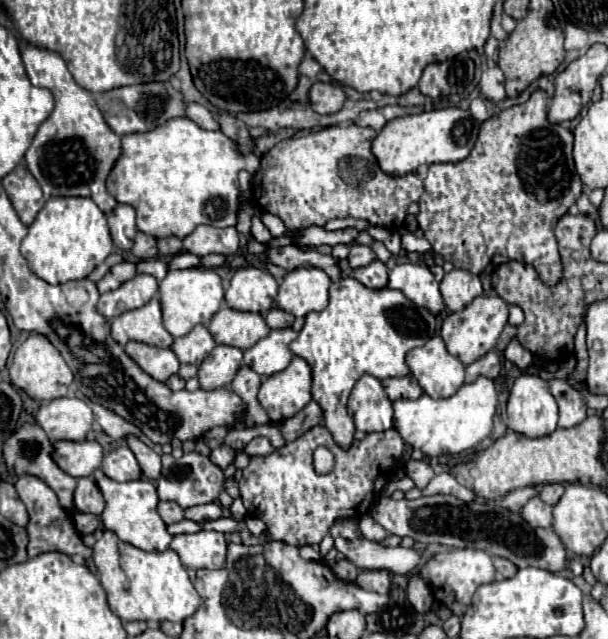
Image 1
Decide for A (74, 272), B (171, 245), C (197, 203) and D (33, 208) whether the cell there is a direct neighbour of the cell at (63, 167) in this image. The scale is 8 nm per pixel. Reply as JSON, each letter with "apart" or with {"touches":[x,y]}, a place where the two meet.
{"A":{"touches":[78,196]},"B":"apart","C":{"touches":[111,170]},"D":{"touches":[35,178]}}

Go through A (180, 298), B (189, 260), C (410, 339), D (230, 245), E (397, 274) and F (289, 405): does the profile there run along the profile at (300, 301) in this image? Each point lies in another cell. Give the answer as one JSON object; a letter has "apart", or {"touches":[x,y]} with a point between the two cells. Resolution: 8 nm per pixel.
{"A":"apart","B":"apart","C":{"touches":[325,306]},"D":"apart","E":"apart","F":"apart"}

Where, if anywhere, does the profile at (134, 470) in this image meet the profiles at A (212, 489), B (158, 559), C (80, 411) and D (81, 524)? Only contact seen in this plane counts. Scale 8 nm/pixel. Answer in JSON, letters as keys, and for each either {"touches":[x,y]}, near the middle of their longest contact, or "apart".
{"A":"apart","B":"apart","C":"apart","D":"apart"}

